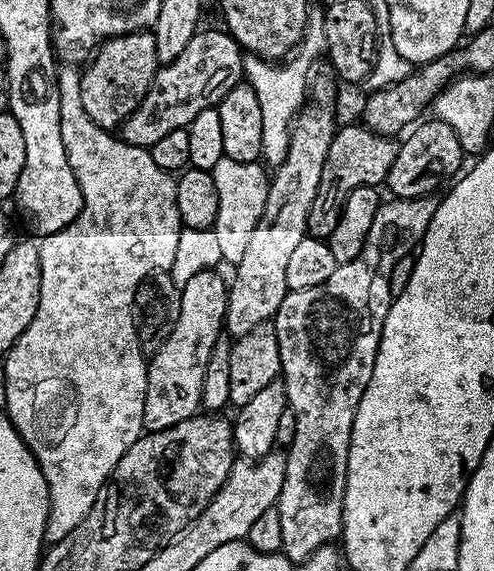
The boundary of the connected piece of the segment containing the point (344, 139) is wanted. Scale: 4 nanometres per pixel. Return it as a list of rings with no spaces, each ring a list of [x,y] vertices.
[[[365,124],[335,129],[332,144],[328,144],[328,156],[324,160],[324,172],[320,172],[320,188],[316,188],[316,200],[308,212],[306,233],[312,238],[328,240],[340,221],[340,212],[348,192],[361,186],[381,187],[398,155],[399,143],[393,137],[378,135]]]

